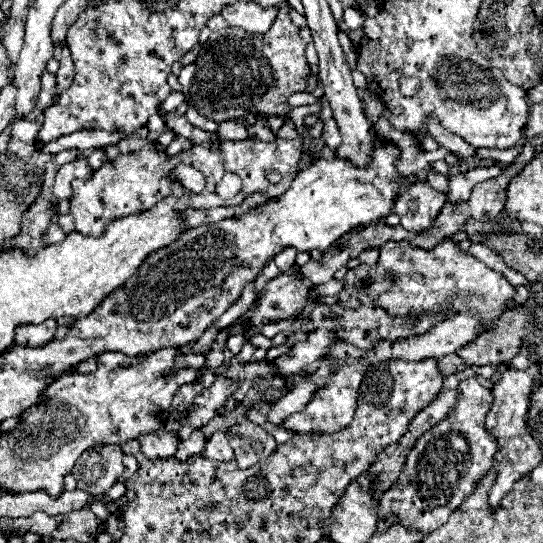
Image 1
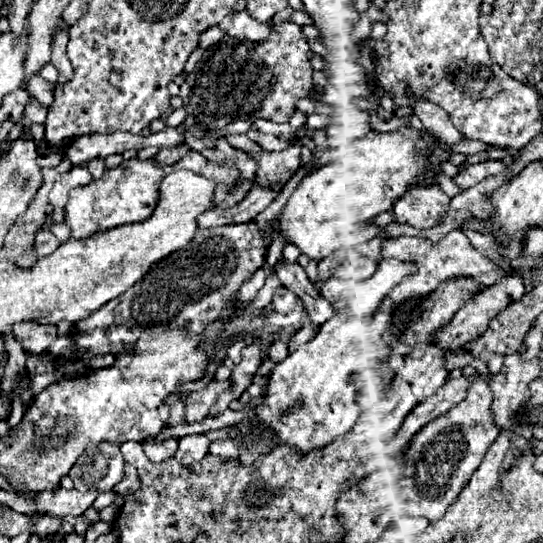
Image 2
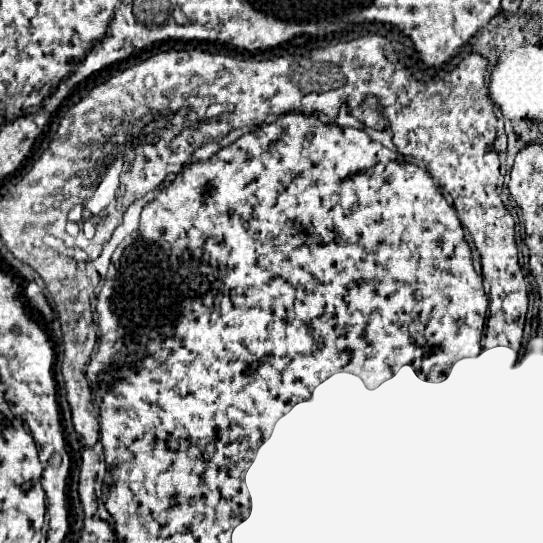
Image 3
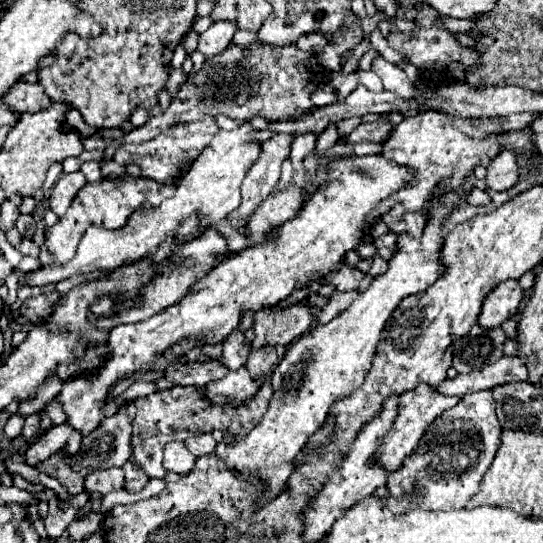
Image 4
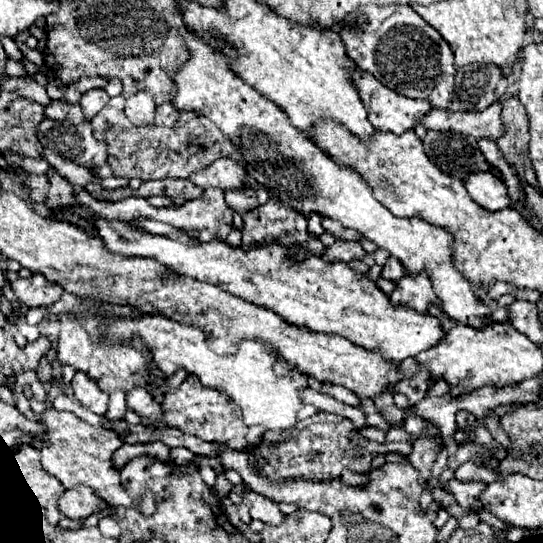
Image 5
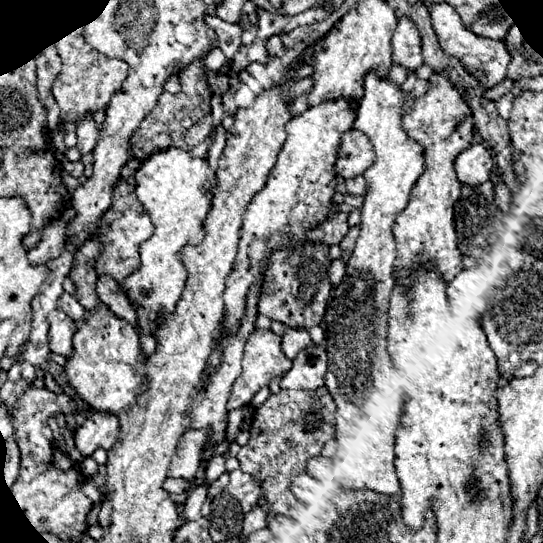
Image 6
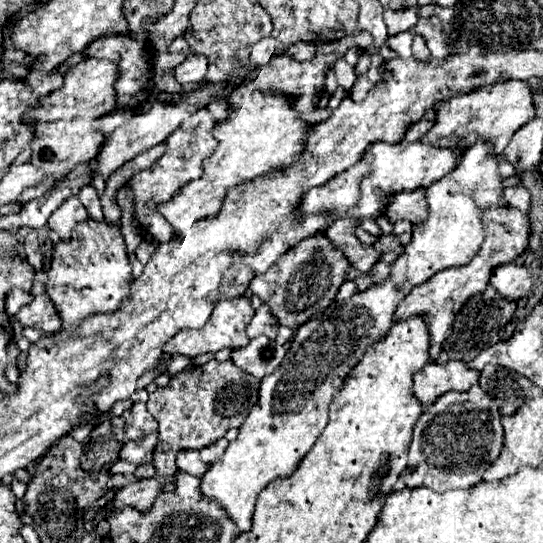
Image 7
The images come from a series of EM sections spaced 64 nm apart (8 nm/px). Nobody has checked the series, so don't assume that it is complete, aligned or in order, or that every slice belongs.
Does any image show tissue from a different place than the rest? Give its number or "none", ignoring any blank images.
3

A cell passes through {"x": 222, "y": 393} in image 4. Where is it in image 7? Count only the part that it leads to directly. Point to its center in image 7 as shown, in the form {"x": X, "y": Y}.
{"x": 258, "y": 360}

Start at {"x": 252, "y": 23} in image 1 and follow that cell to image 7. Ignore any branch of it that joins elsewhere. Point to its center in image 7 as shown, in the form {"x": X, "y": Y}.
{"x": 194, "y": 69}

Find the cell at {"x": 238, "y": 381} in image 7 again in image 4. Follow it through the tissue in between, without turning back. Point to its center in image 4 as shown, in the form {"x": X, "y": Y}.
{"x": 175, "y": 415}

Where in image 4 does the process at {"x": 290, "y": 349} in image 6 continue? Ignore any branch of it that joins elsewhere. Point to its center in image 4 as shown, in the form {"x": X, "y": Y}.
{"x": 260, "y": 364}

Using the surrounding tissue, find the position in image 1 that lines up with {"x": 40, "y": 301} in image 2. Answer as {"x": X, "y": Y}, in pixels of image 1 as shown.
{"x": 39, "y": 296}

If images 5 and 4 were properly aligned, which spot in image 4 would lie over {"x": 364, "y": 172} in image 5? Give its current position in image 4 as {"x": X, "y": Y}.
{"x": 386, "y": 347}

